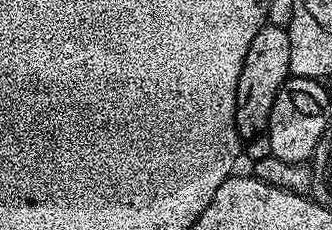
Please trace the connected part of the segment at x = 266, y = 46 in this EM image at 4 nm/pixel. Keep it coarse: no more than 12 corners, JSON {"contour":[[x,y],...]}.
{"contour":[[266,23],[251,39],[237,84],[242,139],[266,132],[290,76],[291,39]]}

